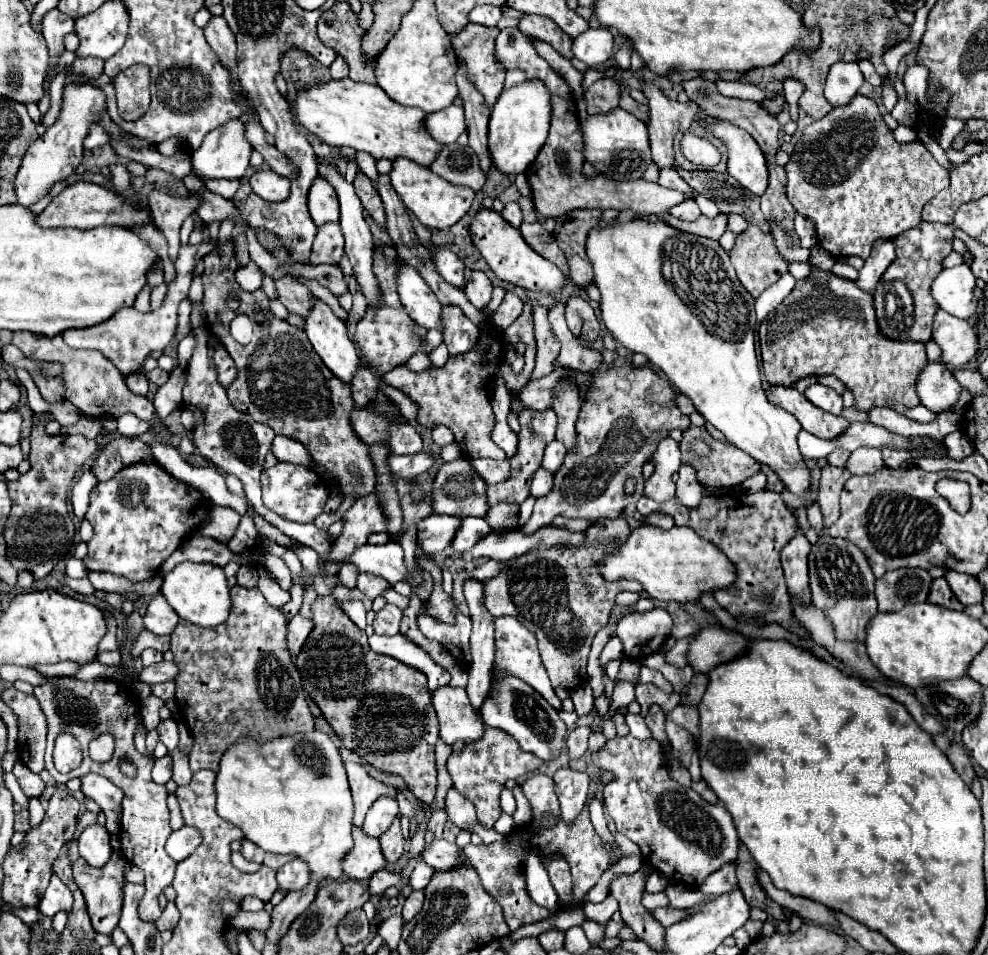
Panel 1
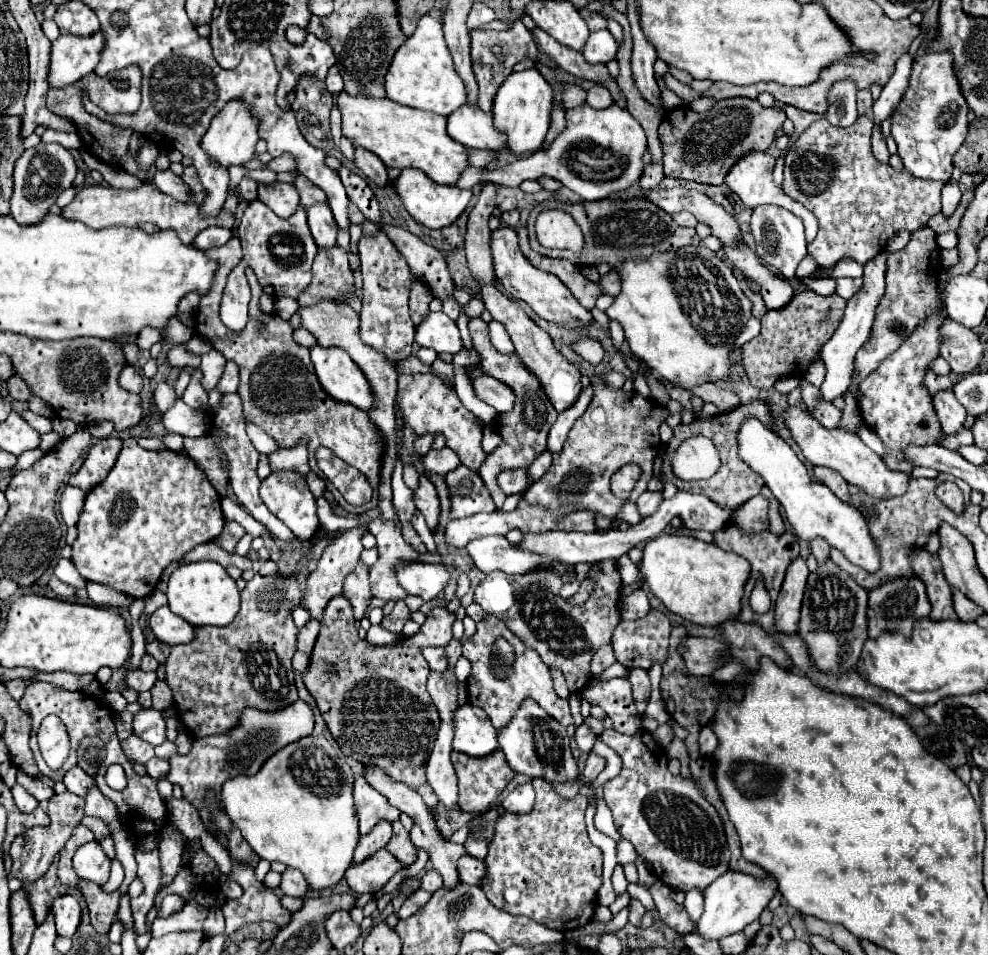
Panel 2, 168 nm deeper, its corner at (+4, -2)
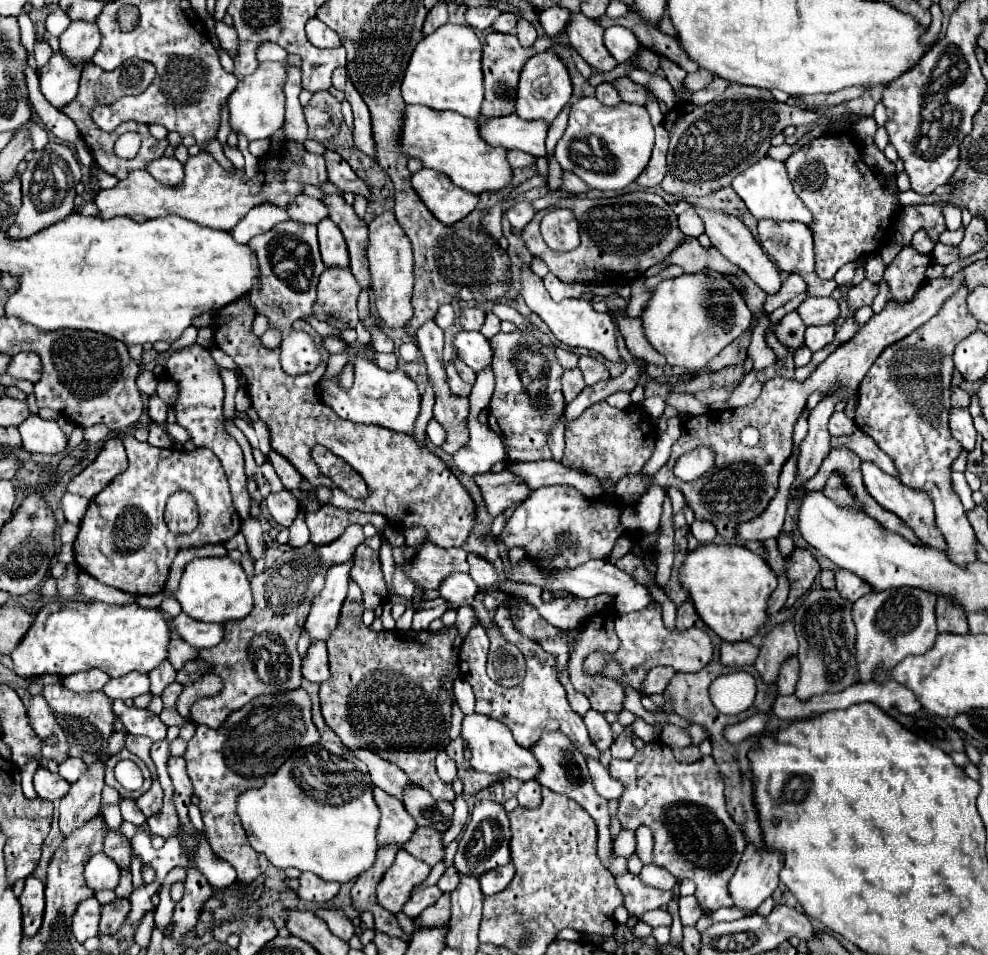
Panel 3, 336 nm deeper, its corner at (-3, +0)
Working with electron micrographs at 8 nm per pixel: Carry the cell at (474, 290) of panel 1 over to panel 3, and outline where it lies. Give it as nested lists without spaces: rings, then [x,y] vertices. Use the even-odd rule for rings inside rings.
[[[466,308],[462,310],[458,320],[464,330],[480,330],[484,324],[484,312],[480,308]]]

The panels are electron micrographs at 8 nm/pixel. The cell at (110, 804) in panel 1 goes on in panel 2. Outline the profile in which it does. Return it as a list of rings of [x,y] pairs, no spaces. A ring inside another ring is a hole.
[[[75,766],[73,770],[69,770],[69,772],[65,774],[63,784],[67,786],[67,790],[69,790],[69,792],[77,794],[79,798],[85,798],[85,796],[87,796],[87,792],[93,788],[95,780],[93,780],[93,776],[89,776],[87,772],[83,772],[79,766]]]

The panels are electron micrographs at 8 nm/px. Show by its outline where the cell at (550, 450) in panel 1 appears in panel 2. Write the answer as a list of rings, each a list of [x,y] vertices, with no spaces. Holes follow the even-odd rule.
[[[591,388],[583,390],[581,396],[579,396],[579,400],[577,400],[577,406],[571,406],[571,408],[567,408],[563,414],[559,414],[557,422],[555,422],[555,424],[551,426],[551,430],[549,430],[547,450],[549,450],[551,454],[561,452],[561,448],[563,448],[563,444],[565,444],[565,438],[567,438],[567,432],[571,430],[573,422],[587,410],[587,406],[589,406],[589,402],[591,402],[591,396],[593,396]]]

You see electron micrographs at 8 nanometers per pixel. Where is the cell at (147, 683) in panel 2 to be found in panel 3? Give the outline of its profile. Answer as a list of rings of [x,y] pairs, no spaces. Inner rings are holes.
[[[130,674],[130,676],[122,676],[122,678],[112,678],[110,684],[106,684],[106,688],[102,688],[102,692],[108,696],[110,702],[114,702],[114,700],[128,700],[128,698],[146,694],[148,688],[150,688],[148,676]]]

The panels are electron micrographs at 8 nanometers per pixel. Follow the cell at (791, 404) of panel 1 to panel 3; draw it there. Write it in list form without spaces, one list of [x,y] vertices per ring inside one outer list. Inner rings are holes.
[[[862,462],[862,474],[864,474],[864,486],[866,486],[868,494],[884,510],[896,514],[906,526],[910,526],[916,532],[916,538],[920,538],[920,542],[924,542],[926,546],[932,546],[932,548],[938,548],[938,550],[946,550],[946,540],[940,534],[940,530],[936,528],[936,522],[934,522],[934,506],[932,506],[932,500],[928,496],[922,496],[922,492],[912,492],[910,488],[906,488],[902,482],[898,482],[892,476],[888,476],[886,472],[882,472],[872,462]]]

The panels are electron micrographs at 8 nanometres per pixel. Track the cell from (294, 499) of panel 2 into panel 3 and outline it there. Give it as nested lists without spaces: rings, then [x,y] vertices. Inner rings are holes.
[[[286,488],[278,494],[270,494],[266,498],[266,506],[270,510],[270,516],[284,528],[290,528],[298,514],[298,500]]]

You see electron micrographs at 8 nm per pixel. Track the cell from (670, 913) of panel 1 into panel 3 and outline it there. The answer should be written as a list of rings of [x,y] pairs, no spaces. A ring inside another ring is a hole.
[[[626,872],[622,876],[616,876],[616,886],[624,894],[624,906],[630,914],[640,916],[646,910],[656,910],[664,904],[668,904],[674,898],[674,892],[662,892],[650,886],[644,886],[638,876]]]

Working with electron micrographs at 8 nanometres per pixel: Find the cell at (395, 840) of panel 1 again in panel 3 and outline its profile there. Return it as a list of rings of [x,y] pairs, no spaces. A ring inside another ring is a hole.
[[[418,828],[418,832],[414,832],[414,840],[410,840],[404,850],[416,856],[418,860],[426,862],[428,866],[436,866],[444,858],[442,832],[432,828]]]

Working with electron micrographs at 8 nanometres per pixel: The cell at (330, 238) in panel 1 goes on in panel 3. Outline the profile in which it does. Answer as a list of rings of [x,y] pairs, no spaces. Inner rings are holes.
[[[328,268],[320,276],[314,316],[338,330],[356,328],[358,294],[360,288],[350,268]]]

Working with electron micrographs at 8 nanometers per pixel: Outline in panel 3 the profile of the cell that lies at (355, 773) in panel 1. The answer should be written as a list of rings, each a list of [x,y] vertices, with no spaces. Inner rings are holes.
[[[374,788],[374,800],[378,802],[378,808],[382,812],[380,828],[378,828],[380,846],[396,844],[398,848],[402,848],[412,838],[414,830],[418,828],[416,820],[406,812],[404,804],[398,798],[378,788]]]

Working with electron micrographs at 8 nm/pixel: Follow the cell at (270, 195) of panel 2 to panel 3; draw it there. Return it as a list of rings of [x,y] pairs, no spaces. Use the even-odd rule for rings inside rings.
[[[306,194],[298,196],[298,200],[294,200],[294,204],[290,204],[286,212],[292,220],[304,222],[304,224],[318,224],[320,220],[328,218],[328,208],[320,200],[310,198]]]

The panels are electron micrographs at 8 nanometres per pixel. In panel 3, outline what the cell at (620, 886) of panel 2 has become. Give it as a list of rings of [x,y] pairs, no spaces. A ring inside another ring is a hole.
[[[554,732],[550,736],[542,736],[542,740],[532,748],[532,754],[536,756],[536,760],[542,764],[542,772],[538,776],[538,782],[546,788],[550,788],[552,792],[564,794],[570,800],[574,800],[576,804],[580,804],[596,822],[598,828],[598,858],[604,864],[604,868],[608,872],[612,872],[614,876],[628,872],[626,868],[626,860],[616,856],[612,850],[612,834],[610,834],[610,812],[608,812],[608,800],[598,796],[590,774],[588,774],[588,766],[586,766],[586,758],[578,752],[578,748],[574,750],[574,746],[570,744],[570,740],[566,740],[564,736],[560,736],[560,732]]]

